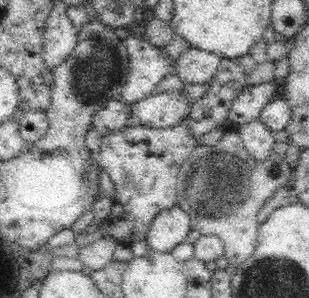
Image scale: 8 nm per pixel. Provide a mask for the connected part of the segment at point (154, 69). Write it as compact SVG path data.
M129 34L124 39L129 55L129 72L118 99L129 105L150 97L167 75L175 74L175 64L162 51L163 47Z

